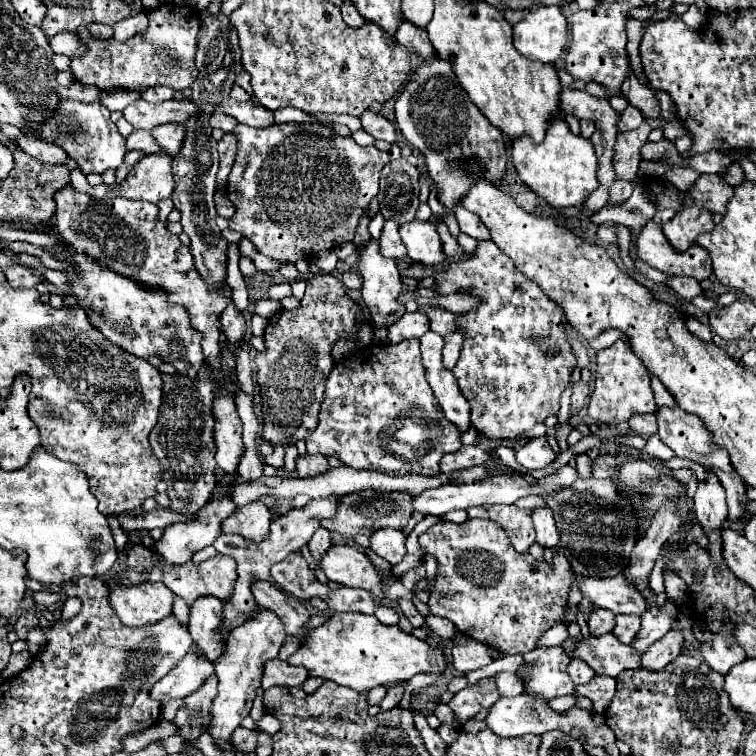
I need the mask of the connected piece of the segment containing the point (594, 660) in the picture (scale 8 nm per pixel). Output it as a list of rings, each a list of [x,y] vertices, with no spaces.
[[[614,634],[590,636],[576,644],[574,658],[584,660],[600,676],[618,676],[624,670],[640,670],[642,654],[622,644]]]

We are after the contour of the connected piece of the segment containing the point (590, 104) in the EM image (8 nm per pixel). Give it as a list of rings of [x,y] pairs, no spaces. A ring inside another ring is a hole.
[[[562,88],[560,110],[564,114],[594,120],[596,132],[592,134],[590,142],[598,158],[598,180],[604,186],[612,186],[616,180],[616,174],[612,168],[612,154],[614,154],[614,144],[616,144],[618,112],[610,106],[606,98],[594,98],[588,92],[580,92],[572,88]]]

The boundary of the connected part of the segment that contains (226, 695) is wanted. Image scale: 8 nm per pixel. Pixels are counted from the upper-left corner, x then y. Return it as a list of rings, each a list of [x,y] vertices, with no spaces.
[[[264,608],[256,618],[246,620],[242,626],[232,630],[232,634],[228,638],[228,650],[214,666],[216,676],[218,676],[218,694],[216,694],[216,698],[212,702],[212,710],[210,710],[212,712],[210,734],[216,738],[220,748],[232,752],[232,748],[228,748],[226,742],[230,740],[232,732],[240,726],[242,718],[250,714],[252,700],[256,696],[256,690],[262,684],[260,678],[264,674],[264,662],[278,656],[278,650],[284,644],[284,640],[286,640],[284,624],[280,622],[280,618],[276,618],[276,614],[272,614]]]

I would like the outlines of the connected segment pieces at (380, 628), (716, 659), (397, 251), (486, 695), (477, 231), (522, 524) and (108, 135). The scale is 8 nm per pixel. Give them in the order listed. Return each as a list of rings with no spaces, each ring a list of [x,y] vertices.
[[[334,614],[328,622],[308,634],[306,644],[288,660],[292,666],[308,668],[310,676],[332,680],[356,692],[368,692],[376,686],[408,682],[414,674],[444,674],[448,660],[442,648],[432,648],[398,626],[384,626],[374,616]]]
[[[728,623],[722,632],[715,633],[712,640],[702,644],[702,648],[700,648],[706,664],[720,674],[728,674],[728,670],[734,664],[746,660],[744,648],[738,646],[738,642],[732,634],[732,629],[732,624]]]
[[[394,220],[384,224],[382,236],[380,236],[380,252],[382,252],[382,256],[394,258],[394,260],[402,260],[408,254],[404,250],[404,242],[402,242],[402,238],[398,234],[398,224]]]
[[[494,678],[480,680],[476,686],[468,686],[454,694],[450,700],[454,718],[458,724],[464,724],[466,720],[472,720],[482,708],[490,708],[498,700]]]
[[[456,206],[456,220],[460,224],[460,232],[468,234],[474,240],[490,240],[488,228],[482,224],[482,220],[474,214],[464,210],[462,206]]]
[[[486,505],[469,508],[467,514],[470,518],[496,520],[508,532],[510,543],[518,552],[528,552],[528,546],[534,542],[532,510],[515,505]]]
[[[62,100],[56,114],[40,126],[32,126],[38,130],[44,142],[52,142],[66,150],[70,158],[78,162],[78,168],[84,174],[96,172],[102,174],[106,170],[116,170],[124,160],[124,136],[116,130],[116,124],[110,120],[110,110],[100,102],[76,102],[76,100]]]

